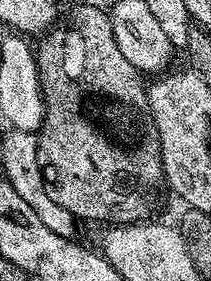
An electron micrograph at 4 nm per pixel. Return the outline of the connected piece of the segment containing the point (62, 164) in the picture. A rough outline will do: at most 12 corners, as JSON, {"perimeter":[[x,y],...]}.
{"perimeter":[[36,46],[49,197],[75,219],[138,224],[163,185],[143,75],[130,108],[64,58]]}

